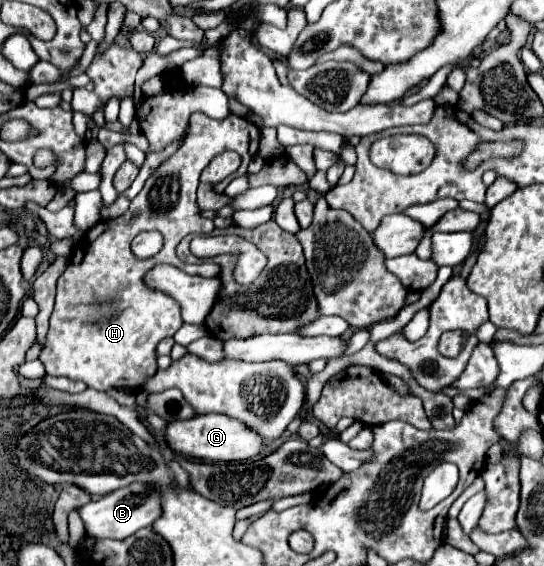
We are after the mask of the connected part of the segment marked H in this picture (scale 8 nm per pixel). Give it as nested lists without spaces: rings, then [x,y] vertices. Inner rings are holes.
[[[194,113],[190,117],[190,131],[182,147],[158,167],[154,177],[146,181],[138,197],[130,201],[130,209],[108,223],[100,221],[82,237],[70,255],[64,275],[58,279],[48,343],[40,353],[40,361],[46,365],[48,375],[80,379],[96,391],[138,391],[138,387],[156,373],[156,345],[166,337],[174,337],[184,321],[176,299],[146,287],[144,275],[160,263],[180,267],[190,275],[216,277],[220,273],[220,267],[214,263],[186,265],[178,261],[176,245],[190,233],[210,233],[214,229],[214,221],[200,215],[196,202],[202,169],[222,151],[240,151],[242,165],[232,176],[214,186],[215,191],[223,193],[230,181],[247,173],[248,163],[258,153],[258,143],[260,129],[242,117],[228,117],[222,121],[210,119],[204,113]],[[140,229],[156,229],[164,235],[164,247],[156,257],[136,259],[130,251],[130,243]],[[90,233],[101,234],[96,240],[88,241]],[[64,359],[80,361],[80,365],[74,363],[70,367]]]

